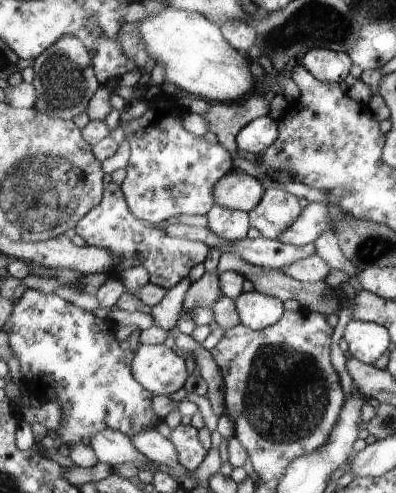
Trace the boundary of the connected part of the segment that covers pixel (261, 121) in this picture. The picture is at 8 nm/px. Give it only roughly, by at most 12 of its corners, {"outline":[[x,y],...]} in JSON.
{"outline":[[265,115],[235,137],[238,148],[259,154],[278,137],[278,121]]}

